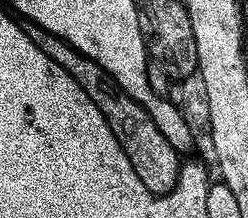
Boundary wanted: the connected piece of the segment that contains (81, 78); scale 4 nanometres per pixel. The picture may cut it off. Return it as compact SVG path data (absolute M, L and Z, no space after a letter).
M28 23L26 29L29 39L41 51L49 54L49 58L53 58L53 62L57 62L57 66L61 66L61 70L65 70L65 74L69 74L69 78L73 78L73 82L77 82L77 86L81 86L81 90L85 90L85 94L91 99L93 106L97 106L97 110L101 110L109 130L113 130L113 138L117 138L121 150L125 150L125 158L129 158L133 171L137 173L137 178L141 178L145 190L151 193L152 197L173 190L173 186L177 182L181 154L169 144L168 139L161 134L160 130L157 130L146 107L139 100L126 96L116 86L109 73L101 70L101 66L97 66L97 62L85 58L85 54L81 54L61 38L49 34L36 24Z

